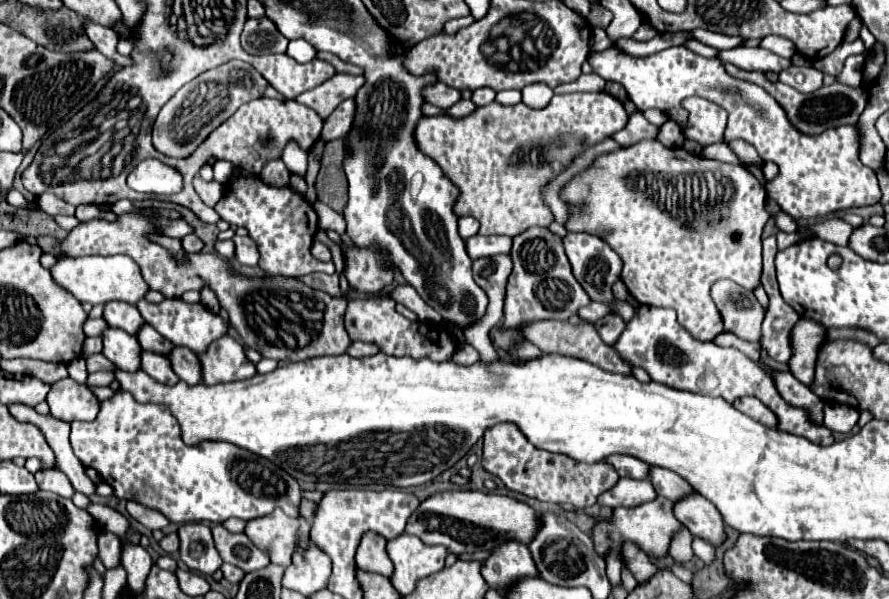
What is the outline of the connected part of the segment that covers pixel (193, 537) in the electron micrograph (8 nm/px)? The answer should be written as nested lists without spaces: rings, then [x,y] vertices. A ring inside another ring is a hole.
[[[193,522],[179,526],[179,538],[181,538],[181,560],[189,566],[189,570],[195,570],[199,574],[213,574],[223,564],[213,538],[211,530],[205,524]]]

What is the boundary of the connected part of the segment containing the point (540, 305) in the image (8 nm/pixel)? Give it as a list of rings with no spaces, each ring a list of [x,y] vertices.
[[[529,228],[517,234],[517,238],[513,238],[511,260],[513,272],[507,284],[504,330],[517,328],[523,322],[531,320],[567,320],[569,316],[577,314],[581,306],[587,306],[591,302],[571,272],[561,238],[547,228]]]

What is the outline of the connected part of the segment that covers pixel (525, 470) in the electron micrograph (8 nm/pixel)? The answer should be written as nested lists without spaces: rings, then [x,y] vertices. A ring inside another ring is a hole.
[[[497,424],[485,432],[481,464],[489,474],[501,478],[511,492],[519,492],[541,502],[573,504],[579,510],[593,506],[597,502],[597,496],[609,490],[619,480],[613,466],[605,462],[583,464],[567,456],[549,454],[535,448],[513,424]]]

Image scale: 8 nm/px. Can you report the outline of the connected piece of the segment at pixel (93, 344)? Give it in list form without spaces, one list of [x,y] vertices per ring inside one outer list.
[[[85,338],[85,346],[83,346],[83,358],[89,358],[93,354],[99,354],[103,350],[101,338]]]

